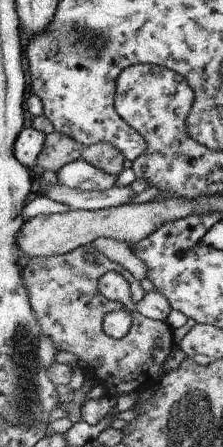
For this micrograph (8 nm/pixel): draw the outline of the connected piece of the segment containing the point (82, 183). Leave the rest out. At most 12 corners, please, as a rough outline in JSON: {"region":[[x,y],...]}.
{"region":[[80,158],[58,170],[58,183],[83,192],[114,187],[117,176]]}

